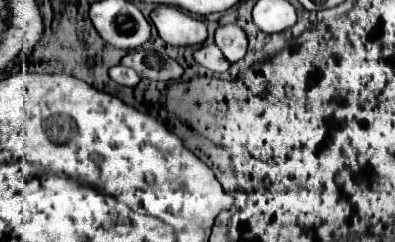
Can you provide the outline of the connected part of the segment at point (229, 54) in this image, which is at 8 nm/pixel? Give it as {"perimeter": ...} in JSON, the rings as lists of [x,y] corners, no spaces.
{"perimeter":[[[222,25],[216,29],[216,45],[230,63],[236,63],[248,51],[248,37],[240,25]]]}

